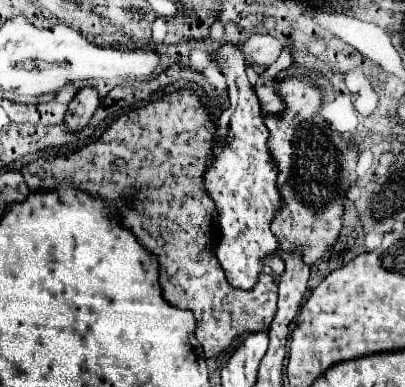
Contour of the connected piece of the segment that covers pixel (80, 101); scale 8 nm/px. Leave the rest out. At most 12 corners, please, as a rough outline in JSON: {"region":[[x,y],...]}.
{"region":[[82,88],[68,106],[64,126],[80,132],[100,106],[94,88]]}

